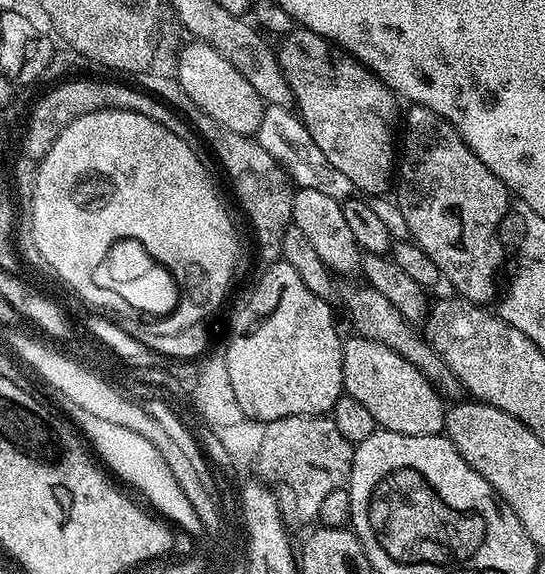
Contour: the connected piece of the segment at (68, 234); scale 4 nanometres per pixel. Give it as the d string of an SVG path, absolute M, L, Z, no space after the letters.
M104 109L103 111L95 111L91 115L79 115L79 119L67 123L67 127L63 127L63 131L59 131L53 146L35 165L37 174L33 177L33 198L29 201L27 229L36 232L37 245L41 248L37 257L41 261L46 258L52 261L53 265L57 266L57 269L64 274L63 278L59 280L60 284L65 287L77 285L77 289L81 289L81 293L85 293L85 297L89 297L85 303L87 305L90 301L97 301L98 288L94 288L94 280L90 280L89 276L93 267L97 265L97 261L100 261L101 257L104 256L105 245L113 245L121 240L134 240L135 243L139 243L146 249L147 255L153 257L171 275L178 301L176 310L169 314L173 321L165 317L169 325L187 327L197 322L204 322L205 316L215 312L225 301L225 292L229 289L229 280L232 279L233 268L237 265L237 241L233 238L233 225L229 222L229 217L225 214L225 209L221 206L221 201L217 198L217 193L213 190L213 185L209 182L209 177L205 174L200 159L197 158L197 151L194 146L189 145L183 139L171 135L171 131L167 131L167 127L159 127L159 123L147 119L147 115L135 115L135 111Z

